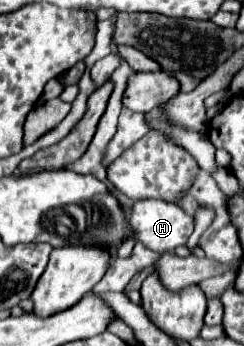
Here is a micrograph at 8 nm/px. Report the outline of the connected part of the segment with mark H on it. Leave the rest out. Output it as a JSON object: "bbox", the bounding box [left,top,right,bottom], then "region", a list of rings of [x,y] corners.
{"bbox":[129,200,193,252],"region":[[[163,200],[135,202],[129,224],[137,232],[135,240],[153,252],[173,252],[185,244],[193,232],[193,216],[183,212],[177,204]]]}

